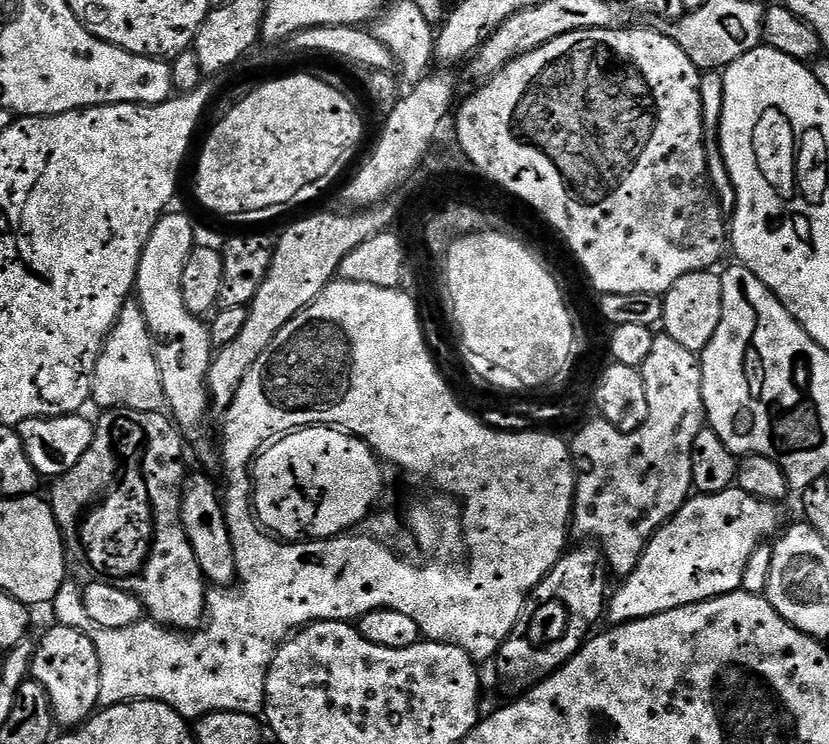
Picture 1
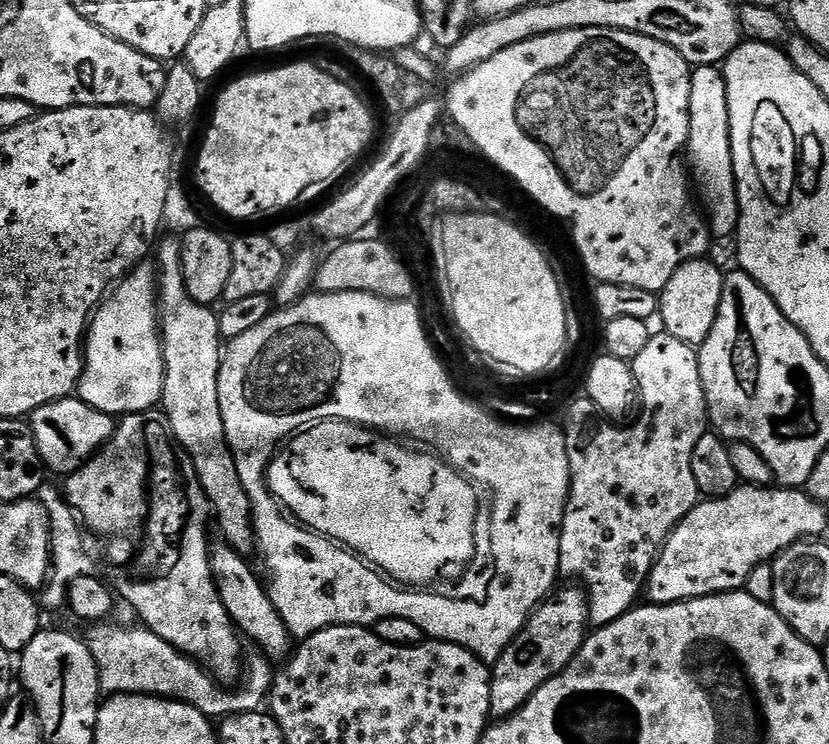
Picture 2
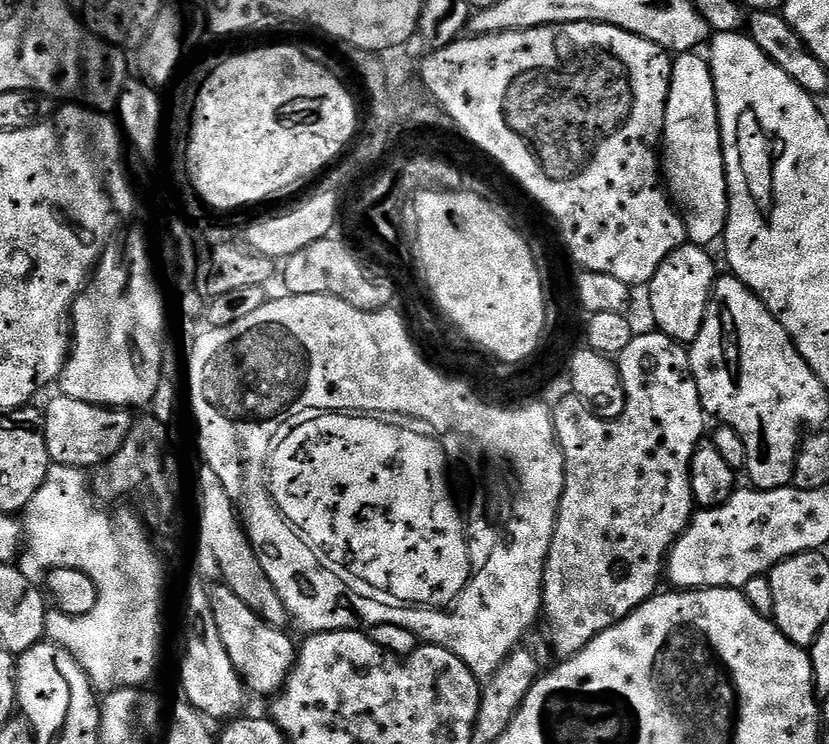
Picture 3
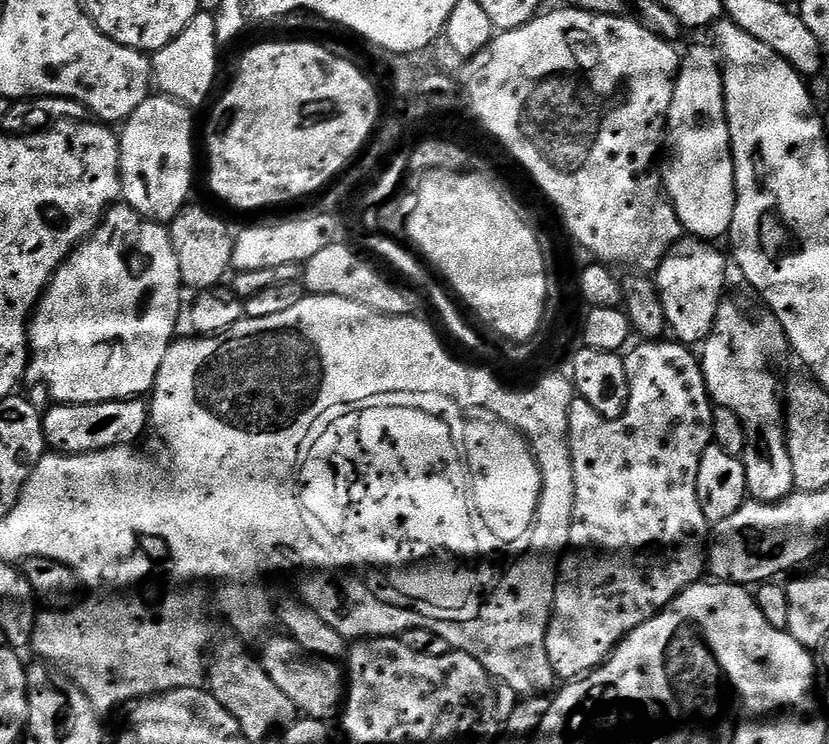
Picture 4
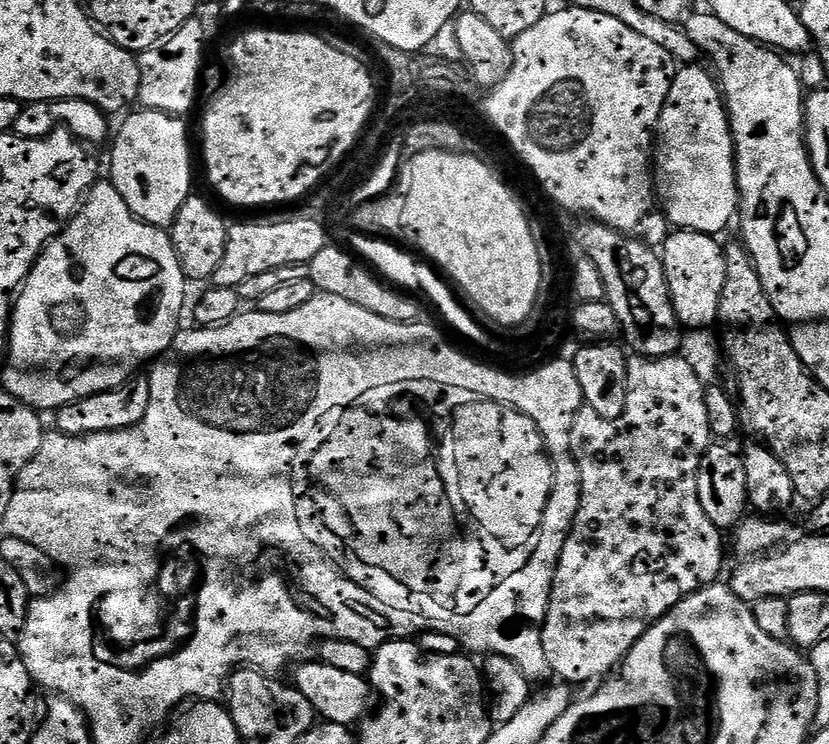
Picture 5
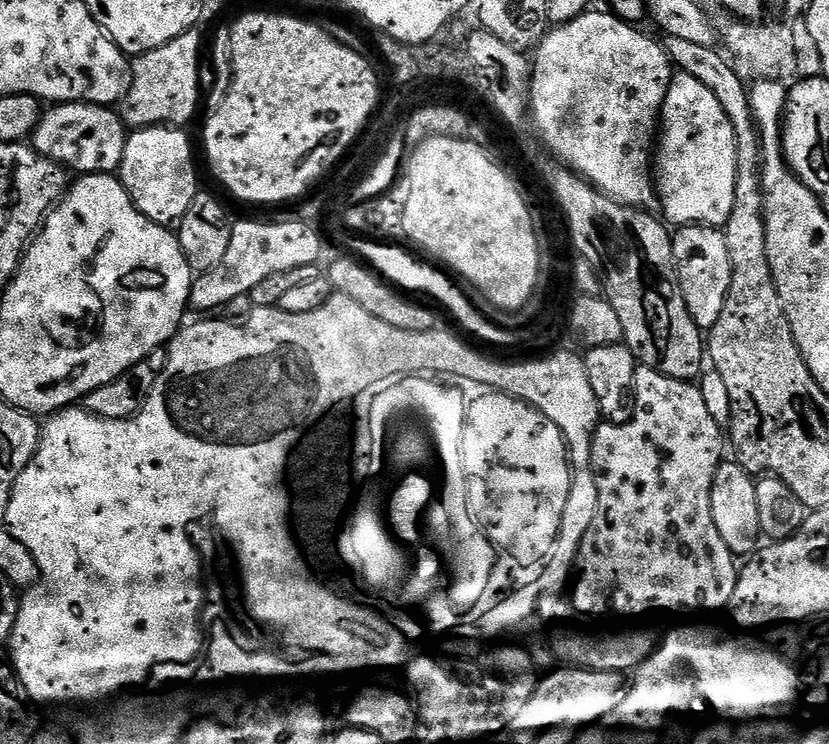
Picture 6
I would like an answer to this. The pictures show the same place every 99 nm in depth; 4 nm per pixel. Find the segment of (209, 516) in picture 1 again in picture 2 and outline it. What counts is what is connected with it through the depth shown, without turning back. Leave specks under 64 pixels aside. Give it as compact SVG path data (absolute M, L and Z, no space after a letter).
M218 542L218 545L215 543L209 551L209 556L211 558L211 574L215 580L216 589L233 624L243 635L245 633L258 643L270 659L280 660L279 662L285 661L292 652L292 645L290 646L292 637L268 596L265 585L260 584L248 564L250 562L225 542Z

